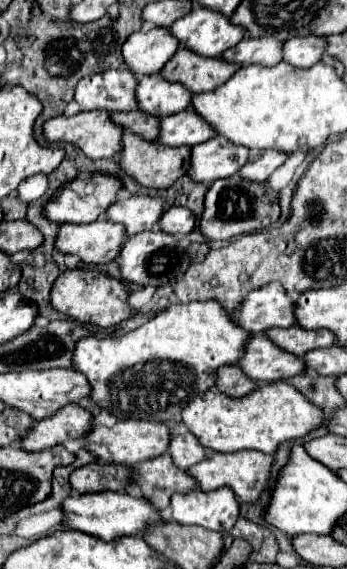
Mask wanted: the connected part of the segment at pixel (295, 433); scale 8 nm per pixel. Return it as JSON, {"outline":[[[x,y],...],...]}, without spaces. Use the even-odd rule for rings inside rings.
{"outline":[[[285,382],[257,388],[243,398],[231,398],[213,388],[183,408],[185,426],[203,442],[203,446],[215,452],[261,450],[265,454],[277,454],[283,442],[305,438],[309,432],[317,430],[323,420],[323,410],[309,402],[295,386]]]}

